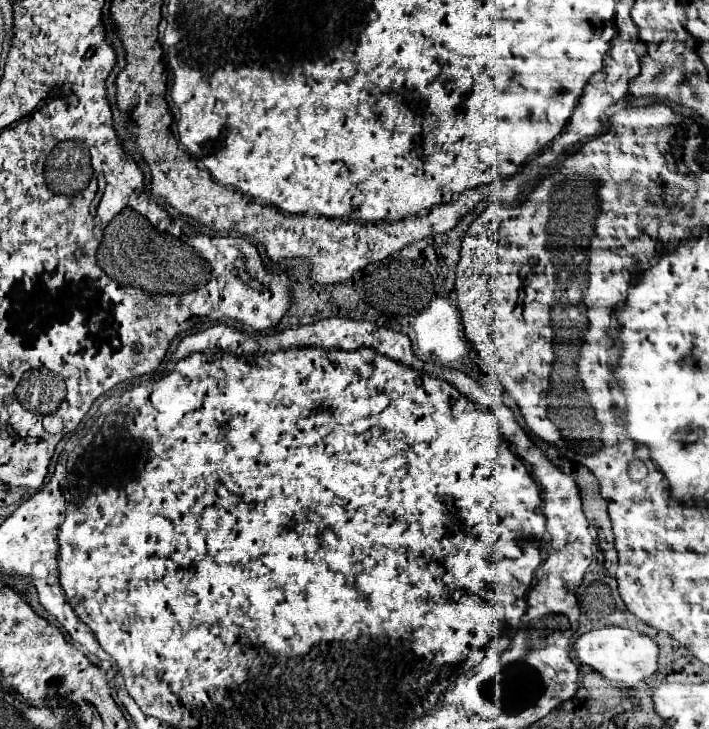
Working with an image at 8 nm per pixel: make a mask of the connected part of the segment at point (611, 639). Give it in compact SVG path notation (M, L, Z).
M612 626L612 628L590 630L576 640L574 650L582 664L592 666L596 672L600 672L608 680L616 680L616 682L622 682L628 686L634 686L636 682L652 676L658 670L660 646L652 638L648 638L636 630L628 630L628 628Z

